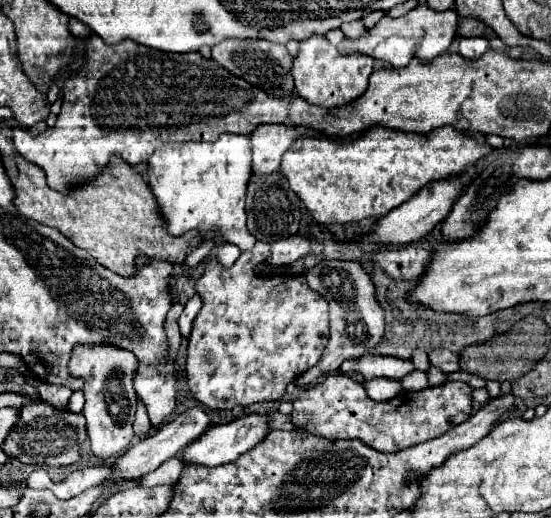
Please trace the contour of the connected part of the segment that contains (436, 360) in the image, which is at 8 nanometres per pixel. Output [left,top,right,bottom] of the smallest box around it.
[429,350,459,372]

